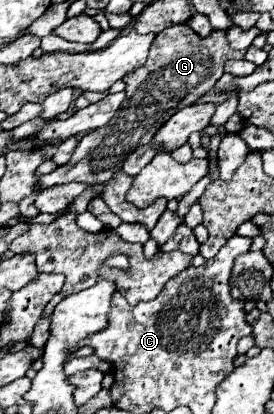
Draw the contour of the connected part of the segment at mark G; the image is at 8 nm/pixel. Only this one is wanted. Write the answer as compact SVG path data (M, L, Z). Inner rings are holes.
M186 24L172 26L160 32L150 46L146 64L124 76L126 100L120 104L114 118L106 126L88 132L78 142L68 164L38 178L32 196L18 202L20 214L28 220L40 214L34 206L34 200L44 186L54 186L58 182L84 182L88 186L96 186L108 182L116 172L122 170L122 164L128 158L128 154L148 144L152 140L152 134L156 134L156 130L176 110L180 110L180 104L182 108L190 106L196 98L200 98L200 94L204 94L204 90L210 90L216 84L216 80L224 74L224 64L228 58L240 60L244 58L244 52L232 50L228 46L226 30L212 30L206 38L198 38L198 34L194 34L194 30Z

